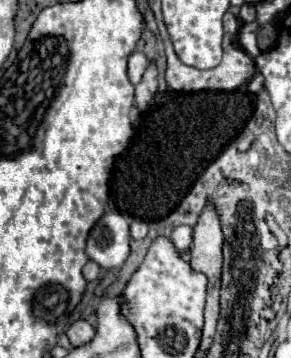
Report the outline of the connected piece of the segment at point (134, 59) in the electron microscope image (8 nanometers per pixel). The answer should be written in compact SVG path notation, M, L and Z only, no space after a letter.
M134 52L128 58L128 78L130 78L132 84L138 84L140 82L146 66L148 66L148 58L144 54L140 54L140 52Z

